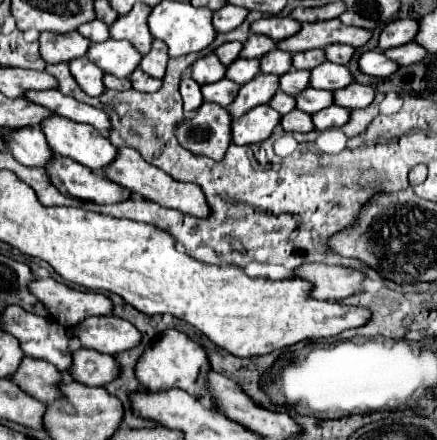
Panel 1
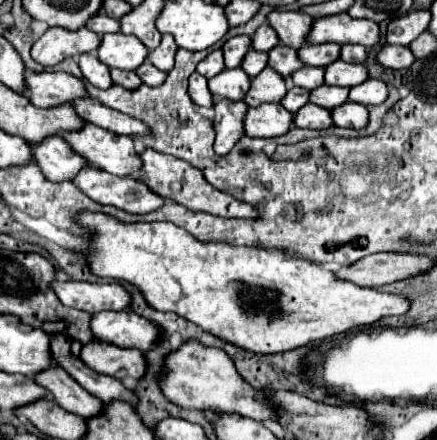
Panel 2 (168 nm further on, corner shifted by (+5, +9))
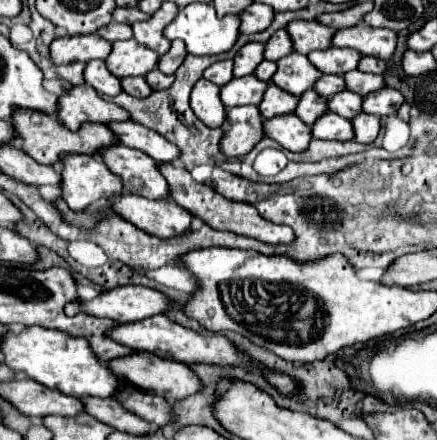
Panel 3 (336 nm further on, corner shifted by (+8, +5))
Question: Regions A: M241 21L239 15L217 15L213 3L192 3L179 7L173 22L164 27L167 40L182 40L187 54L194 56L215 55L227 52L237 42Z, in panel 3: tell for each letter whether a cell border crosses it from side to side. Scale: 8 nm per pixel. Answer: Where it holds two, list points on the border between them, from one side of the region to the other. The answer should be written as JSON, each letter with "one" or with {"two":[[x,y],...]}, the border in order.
{"A":"one"}

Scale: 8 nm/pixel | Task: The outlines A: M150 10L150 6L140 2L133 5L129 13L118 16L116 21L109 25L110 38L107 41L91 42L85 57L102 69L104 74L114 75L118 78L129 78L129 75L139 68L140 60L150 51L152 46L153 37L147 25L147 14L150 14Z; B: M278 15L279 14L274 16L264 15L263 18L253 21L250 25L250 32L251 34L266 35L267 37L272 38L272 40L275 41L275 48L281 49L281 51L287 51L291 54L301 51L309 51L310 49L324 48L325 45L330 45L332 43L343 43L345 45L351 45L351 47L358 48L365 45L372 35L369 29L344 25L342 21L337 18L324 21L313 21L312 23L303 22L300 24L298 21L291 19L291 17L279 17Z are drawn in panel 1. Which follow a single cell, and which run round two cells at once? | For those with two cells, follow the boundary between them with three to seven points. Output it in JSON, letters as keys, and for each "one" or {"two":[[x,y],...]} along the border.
{"A":{"two":[[110,38],[127,40],[142,56]]},"B":{"two":[[301,24],[296,32],[275,42]]}}

